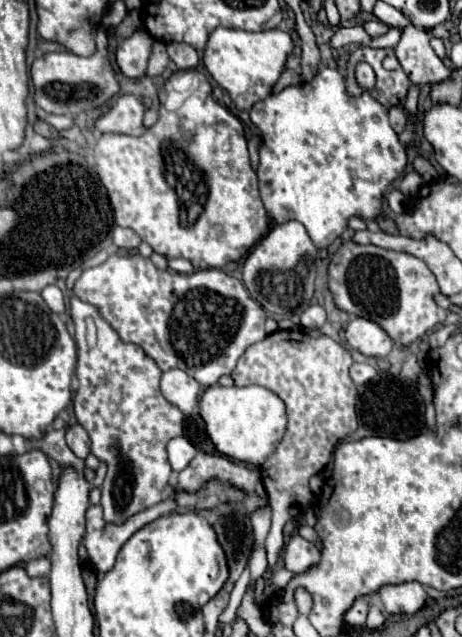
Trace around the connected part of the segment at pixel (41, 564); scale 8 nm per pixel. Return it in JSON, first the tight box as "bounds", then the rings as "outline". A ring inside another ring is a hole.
{"bounds":[25,557,51,577],"outline":[[[45,557],[33,559],[33,561],[29,561],[29,563],[25,565],[25,571],[27,571],[29,577],[43,577],[43,575],[49,573],[49,569],[51,569],[51,565],[49,565],[49,561],[47,561]]]}

